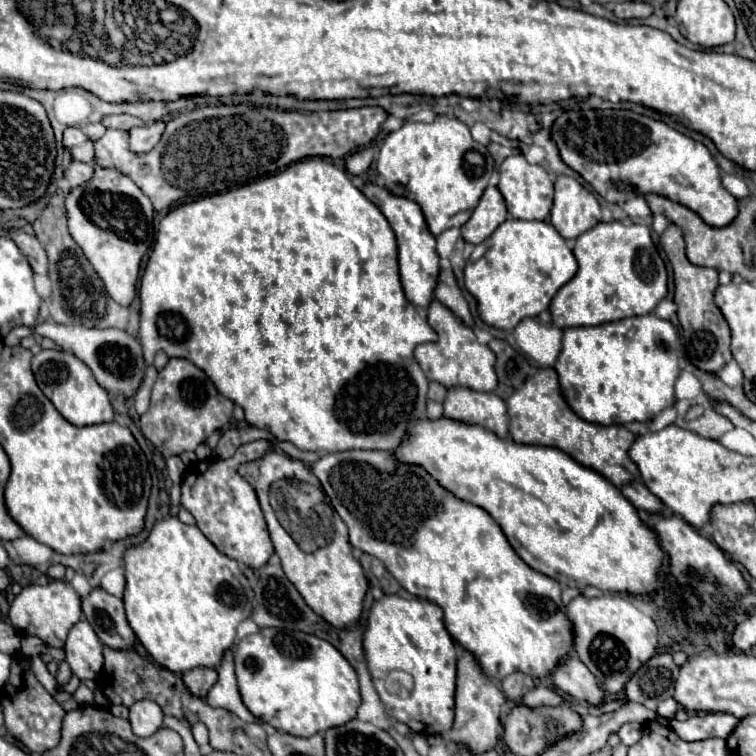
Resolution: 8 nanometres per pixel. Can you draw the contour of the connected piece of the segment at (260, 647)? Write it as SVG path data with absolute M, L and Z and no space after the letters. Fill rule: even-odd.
M262 628L238 642L236 678L246 708L292 736L312 736L356 718L362 702L352 664L326 640L286 628Z

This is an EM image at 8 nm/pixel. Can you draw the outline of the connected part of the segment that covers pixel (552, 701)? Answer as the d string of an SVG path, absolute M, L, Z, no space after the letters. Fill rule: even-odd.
M536 686L532 692L528 692L524 696L524 704L528 708L540 708L540 706L562 706L564 702L568 702L568 698L562 698L558 692L544 688L544 686Z

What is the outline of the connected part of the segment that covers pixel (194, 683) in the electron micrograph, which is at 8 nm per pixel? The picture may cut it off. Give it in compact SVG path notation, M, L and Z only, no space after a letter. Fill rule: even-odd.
M194 668L182 676L182 682L192 696L198 696L204 700L210 688L216 684L216 678L218 674L212 668Z

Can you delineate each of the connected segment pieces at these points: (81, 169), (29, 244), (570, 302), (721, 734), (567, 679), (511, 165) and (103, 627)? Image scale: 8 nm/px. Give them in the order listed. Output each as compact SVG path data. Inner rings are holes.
M72 162L70 168L66 170L66 178L74 184L74 186L82 186L86 182L92 180L94 174L94 166L92 164L84 164L84 162Z
M12 230L10 238L16 242L20 252L28 258L28 262L36 274L48 274L48 256L36 236L30 236L22 230Z
M620 220L608 222L608 224L598 222L594 228L590 228L588 232L584 232L576 238L574 256L578 260L578 272L568 284L564 284L556 292L556 296L552 298L552 304L550 304L552 320L560 328L598 326L604 322L650 314L668 292L668 288L666 288L668 276L666 276L664 262L650 238L650 230L642 224L624 224Z
M704 714L704 716L690 716L684 722L670 720L670 728L686 742L706 740L706 738L728 738L732 730L738 726L738 718L732 714Z
M570 656L568 660L564 660L552 672L552 680L558 690L562 690L564 694L572 696L578 702L588 702L592 706L604 704L606 692L602 684L576 656Z
M514 154L508 156L502 166L500 166L500 184L498 190L502 192L508 212L514 218L520 220L546 220L552 208L552 180L548 176L548 172L540 166L532 166L526 162L526 158L522 154Z
M96 588L82 600L82 612L92 624L94 632L102 640L102 644L114 650L134 650L136 648L136 634L130 628L124 602L102 588Z

